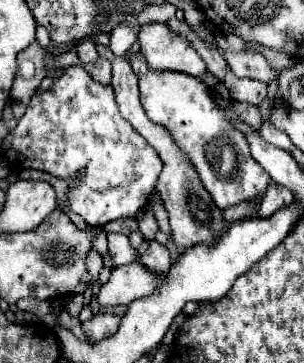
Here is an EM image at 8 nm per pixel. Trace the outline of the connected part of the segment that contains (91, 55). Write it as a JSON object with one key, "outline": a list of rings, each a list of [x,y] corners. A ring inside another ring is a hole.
{"outline":[[[84,40],[84,42],[76,44],[74,50],[82,62],[96,62],[96,58],[98,58],[98,52],[96,52],[96,46],[92,40]]]}

